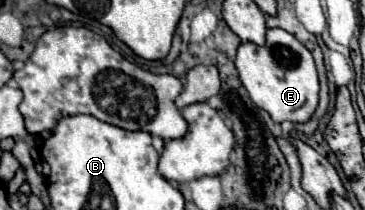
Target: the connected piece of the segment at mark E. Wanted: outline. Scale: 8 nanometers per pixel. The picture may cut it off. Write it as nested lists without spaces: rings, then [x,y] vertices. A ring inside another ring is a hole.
[[[281,28],[267,30],[267,44],[255,46],[243,42],[237,50],[235,66],[251,100],[261,110],[269,112],[275,122],[307,122],[319,102],[319,76],[311,52],[289,32]]]

